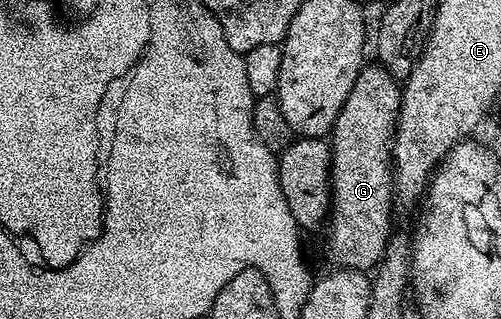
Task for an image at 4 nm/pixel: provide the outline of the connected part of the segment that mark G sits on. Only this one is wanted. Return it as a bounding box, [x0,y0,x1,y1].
[327,63,402,273]

